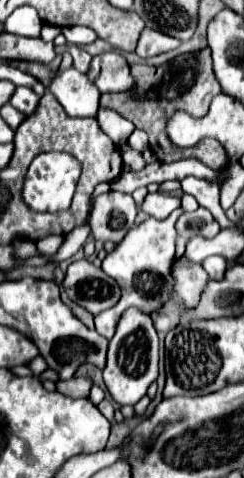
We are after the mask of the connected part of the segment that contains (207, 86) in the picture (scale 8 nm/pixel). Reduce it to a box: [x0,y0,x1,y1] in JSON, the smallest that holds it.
[100,47,228,169]

